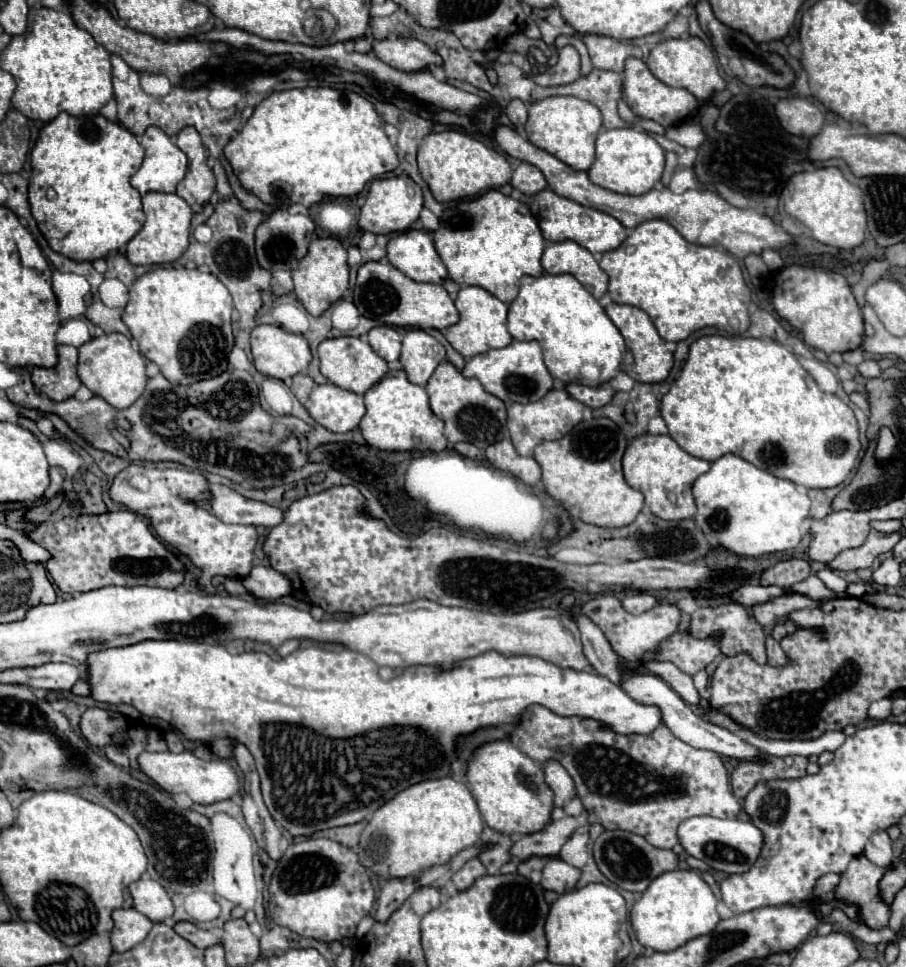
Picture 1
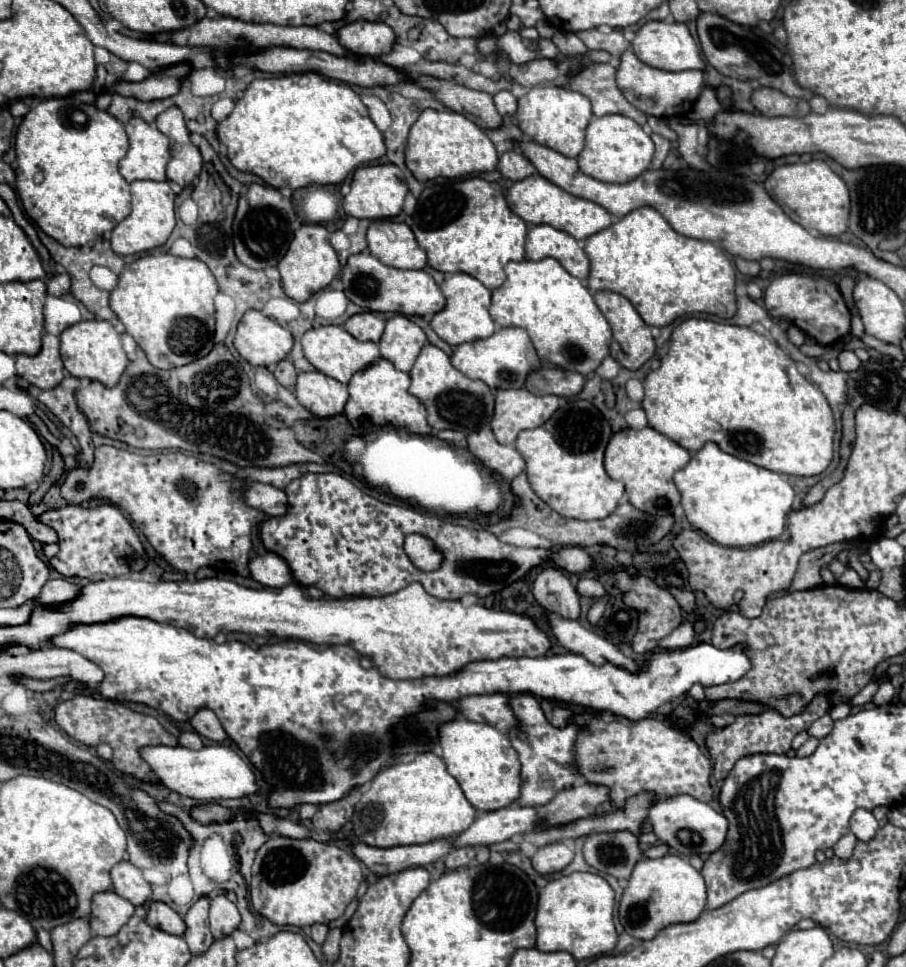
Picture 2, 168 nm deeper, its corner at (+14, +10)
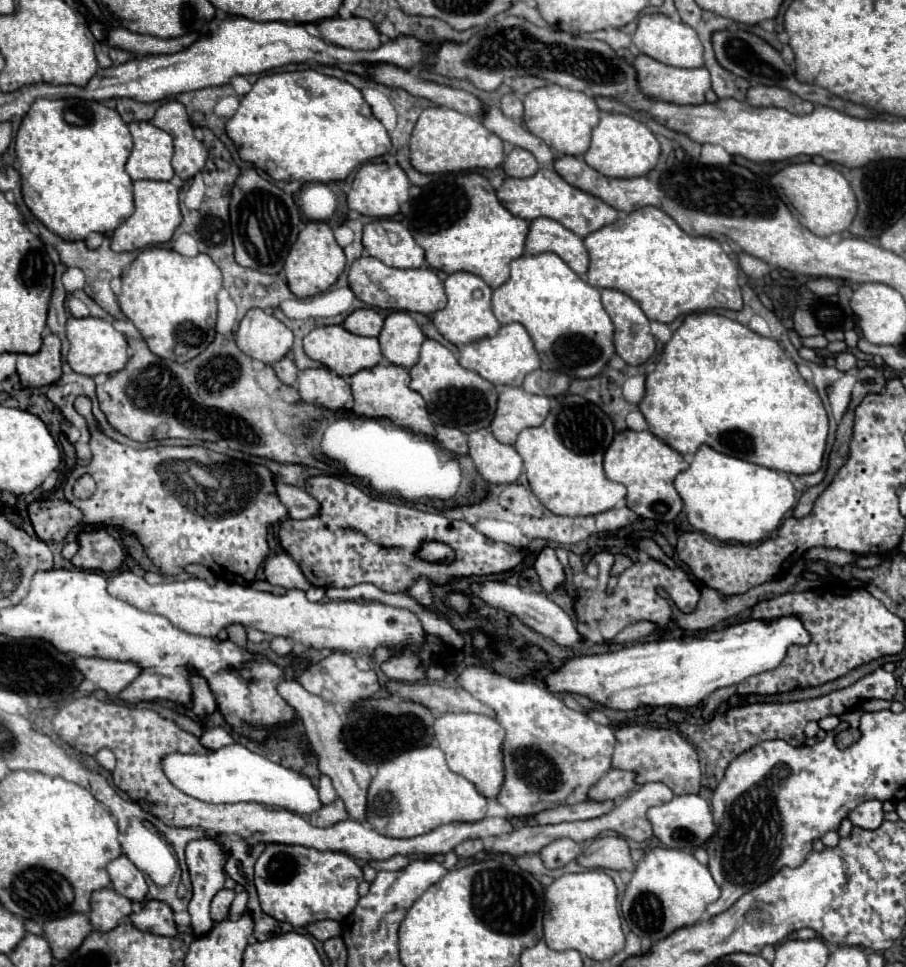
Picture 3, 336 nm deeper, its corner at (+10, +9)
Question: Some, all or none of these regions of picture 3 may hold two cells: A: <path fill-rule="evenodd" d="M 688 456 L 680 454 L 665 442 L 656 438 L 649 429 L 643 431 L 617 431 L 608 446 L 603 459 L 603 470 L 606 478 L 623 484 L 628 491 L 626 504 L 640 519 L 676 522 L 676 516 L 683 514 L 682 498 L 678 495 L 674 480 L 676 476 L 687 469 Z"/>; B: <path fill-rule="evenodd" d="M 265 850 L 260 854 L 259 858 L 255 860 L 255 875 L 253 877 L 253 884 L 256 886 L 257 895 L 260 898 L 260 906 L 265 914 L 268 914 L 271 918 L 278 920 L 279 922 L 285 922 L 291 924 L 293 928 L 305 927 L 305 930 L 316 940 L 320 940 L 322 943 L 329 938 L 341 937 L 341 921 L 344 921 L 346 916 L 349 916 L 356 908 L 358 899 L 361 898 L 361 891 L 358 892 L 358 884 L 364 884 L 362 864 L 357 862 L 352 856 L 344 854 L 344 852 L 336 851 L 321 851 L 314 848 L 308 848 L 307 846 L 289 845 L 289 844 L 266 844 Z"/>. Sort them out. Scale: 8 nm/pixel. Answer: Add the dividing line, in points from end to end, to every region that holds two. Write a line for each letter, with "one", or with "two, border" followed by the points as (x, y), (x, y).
A: one
B: two, border (340, 923), (335, 919), (326, 918), (312, 921), (304, 926)

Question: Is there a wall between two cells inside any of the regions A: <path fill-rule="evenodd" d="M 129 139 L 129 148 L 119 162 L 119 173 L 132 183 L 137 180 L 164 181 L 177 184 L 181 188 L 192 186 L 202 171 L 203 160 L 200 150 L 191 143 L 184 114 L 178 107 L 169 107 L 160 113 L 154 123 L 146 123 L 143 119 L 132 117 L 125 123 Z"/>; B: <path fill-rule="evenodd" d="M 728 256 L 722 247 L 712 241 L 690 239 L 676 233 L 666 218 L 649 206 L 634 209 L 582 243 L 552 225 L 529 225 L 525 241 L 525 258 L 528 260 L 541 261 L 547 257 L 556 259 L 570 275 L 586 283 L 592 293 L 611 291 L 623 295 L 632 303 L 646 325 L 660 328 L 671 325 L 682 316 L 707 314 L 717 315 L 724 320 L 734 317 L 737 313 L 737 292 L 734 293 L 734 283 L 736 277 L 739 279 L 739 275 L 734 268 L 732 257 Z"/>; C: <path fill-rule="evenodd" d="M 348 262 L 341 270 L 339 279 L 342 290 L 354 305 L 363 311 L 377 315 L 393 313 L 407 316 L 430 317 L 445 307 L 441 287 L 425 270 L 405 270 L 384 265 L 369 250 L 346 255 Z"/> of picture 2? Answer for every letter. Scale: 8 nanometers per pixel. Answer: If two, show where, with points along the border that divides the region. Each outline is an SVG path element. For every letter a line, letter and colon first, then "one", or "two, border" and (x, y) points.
A: two, border (154, 123), (168, 139), (169, 143), (170, 155), (165, 166), (166, 179)
B: two, border (582, 243), (582, 248), (589, 261), (589, 272), (585, 280), (586, 282)
C: one

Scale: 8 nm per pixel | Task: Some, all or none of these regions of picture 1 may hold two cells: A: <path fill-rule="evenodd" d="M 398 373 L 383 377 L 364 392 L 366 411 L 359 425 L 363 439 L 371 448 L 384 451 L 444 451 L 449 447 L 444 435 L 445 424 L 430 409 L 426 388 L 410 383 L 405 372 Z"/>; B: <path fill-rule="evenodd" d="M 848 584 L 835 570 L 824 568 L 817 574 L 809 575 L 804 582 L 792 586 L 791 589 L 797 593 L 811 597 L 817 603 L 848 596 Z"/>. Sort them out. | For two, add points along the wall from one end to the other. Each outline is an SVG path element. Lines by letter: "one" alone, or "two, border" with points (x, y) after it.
A: one
B: two, border (817, 574), (827, 586), (839, 596)

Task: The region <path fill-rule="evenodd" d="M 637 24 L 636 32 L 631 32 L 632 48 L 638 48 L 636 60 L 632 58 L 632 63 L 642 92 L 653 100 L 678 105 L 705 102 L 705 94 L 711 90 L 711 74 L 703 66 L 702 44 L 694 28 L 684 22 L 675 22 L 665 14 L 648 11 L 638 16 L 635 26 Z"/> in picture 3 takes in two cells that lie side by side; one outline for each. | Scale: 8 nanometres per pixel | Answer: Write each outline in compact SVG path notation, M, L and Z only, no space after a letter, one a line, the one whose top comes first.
M648 11L638 16L635 26L637 24L636 32L631 32L632 48L638 48L636 52L646 54L658 62L685 69L698 68L704 64L701 40L691 26L686 26L684 22L675 22L665 14Z
M636 53L636 60L632 58L634 69L637 70L638 85L642 92L653 100L672 102L678 105L702 104L705 94L711 90L711 74L705 66L685 69L658 62L646 54Z

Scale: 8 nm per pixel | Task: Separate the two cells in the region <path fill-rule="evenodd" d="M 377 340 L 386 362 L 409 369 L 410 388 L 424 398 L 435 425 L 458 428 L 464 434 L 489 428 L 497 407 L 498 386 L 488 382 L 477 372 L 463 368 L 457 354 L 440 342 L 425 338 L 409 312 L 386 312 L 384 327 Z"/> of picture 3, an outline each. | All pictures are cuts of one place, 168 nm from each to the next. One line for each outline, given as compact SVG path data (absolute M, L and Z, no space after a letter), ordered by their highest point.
M391 311L384 314L384 327L377 340L386 362L412 368L419 360L424 339L422 329L409 312Z
M425 338L419 360L409 369L410 388L418 392L435 425L458 428L464 434L489 428L497 407L499 388L480 374L459 364L457 354L431 338Z

